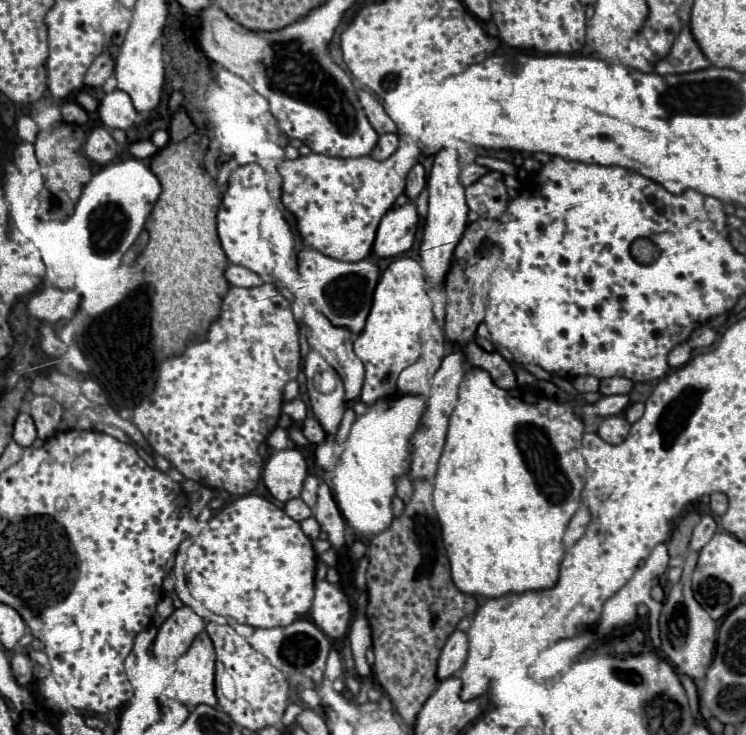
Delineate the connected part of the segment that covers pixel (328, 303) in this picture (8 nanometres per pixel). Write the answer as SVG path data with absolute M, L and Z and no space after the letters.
M316 249L298 251L298 275L304 281L306 295L314 299L318 311L322 311L334 325L350 327L354 335L358 335L366 323L366 315L372 307L374 287L378 283L378 267L372 259L362 259L356 263L344 263L332 257L322 255Z

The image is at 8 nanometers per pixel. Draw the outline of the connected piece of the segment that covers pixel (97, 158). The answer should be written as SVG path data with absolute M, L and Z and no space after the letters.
M96 127L90 131L86 145L84 145L84 153L96 163L96 165L108 165L114 157L116 157L116 141L110 135L110 131L106 127Z

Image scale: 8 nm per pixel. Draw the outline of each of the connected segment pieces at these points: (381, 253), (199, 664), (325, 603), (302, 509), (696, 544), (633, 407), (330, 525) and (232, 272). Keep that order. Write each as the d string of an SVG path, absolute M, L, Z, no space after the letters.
M414 203L390 209L376 229L372 257L396 257L408 251L414 243L416 227L418 227L418 213Z
M202 631L176 661L172 685L176 699L188 707L196 707L198 703L218 705L214 695L214 649L206 631Z
M318 580L315 582L314 590L314 605L310 609L312 621L331 640L346 637L352 621L352 607L342 585Z
M300 497L290 499L290 501L284 505L284 511L286 511L294 521L304 521L304 519L308 519L308 517L312 515L310 507L308 507L306 503L302 503Z
M704 515L692 533L688 551L700 551L712 539L714 531L716 531L716 521L710 515Z
M630 403L624 411L624 417L628 423L636 423L642 417L642 411L644 411L644 403Z
M320 483L318 505L314 507L314 517L318 519L322 531L328 533L328 541L332 543L332 547L340 549L346 543L346 525L326 483Z
M228 265L224 277L228 279L230 285L236 285L236 287L256 287L256 285L262 285L262 279L246 269L246 267L240 267L240 265Z

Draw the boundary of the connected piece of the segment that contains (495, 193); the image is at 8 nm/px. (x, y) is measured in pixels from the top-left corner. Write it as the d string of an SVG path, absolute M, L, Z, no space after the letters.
M488 171L476 183L466 187L466 203L480 217L500 217L508 207L504 175L498 171Z

